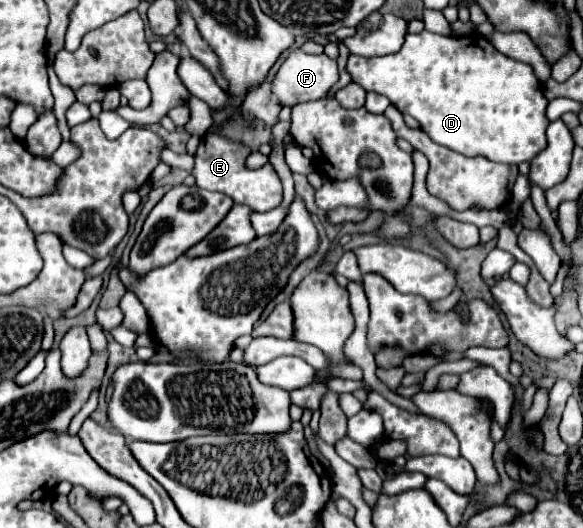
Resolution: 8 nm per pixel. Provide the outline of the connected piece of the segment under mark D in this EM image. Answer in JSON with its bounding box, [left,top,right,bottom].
[348,31,548,165]

